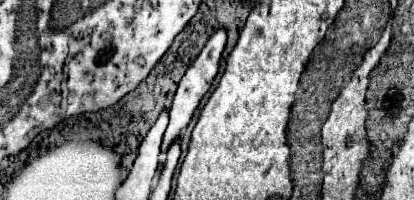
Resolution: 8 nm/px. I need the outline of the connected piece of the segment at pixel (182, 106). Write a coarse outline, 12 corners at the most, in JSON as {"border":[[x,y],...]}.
{"border":[[225,29],[179,81],[161,151],[189,125],[219,71]]}

